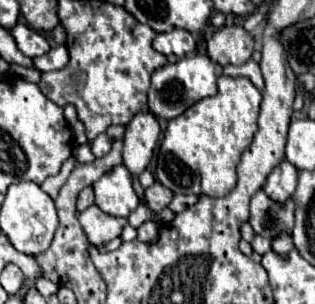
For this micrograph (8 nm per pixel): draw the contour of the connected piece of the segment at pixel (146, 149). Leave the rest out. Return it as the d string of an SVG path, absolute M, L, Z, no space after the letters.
M152 113L136 115L124 133L124 165L132 175L134 191L138 193L140 203L146 206L144 201L144 189L140 185L140 173L148 167L154 147L160 137L160 125Z

